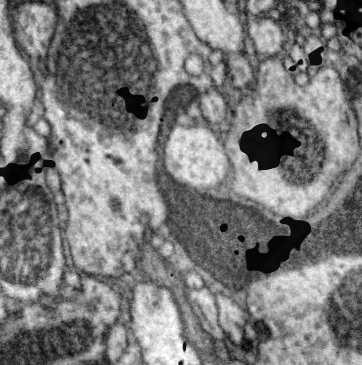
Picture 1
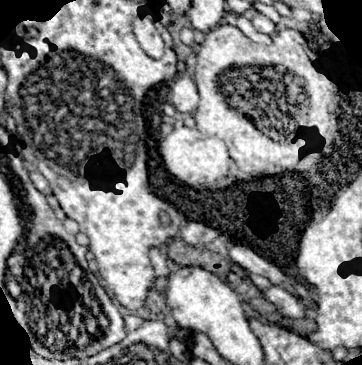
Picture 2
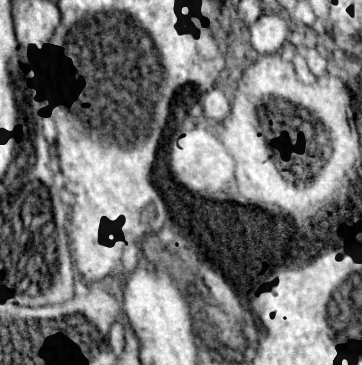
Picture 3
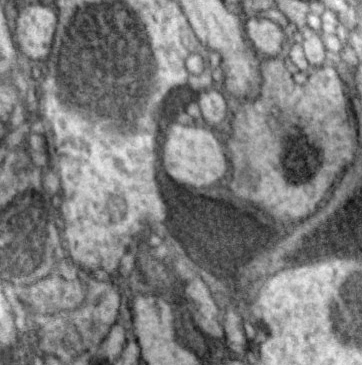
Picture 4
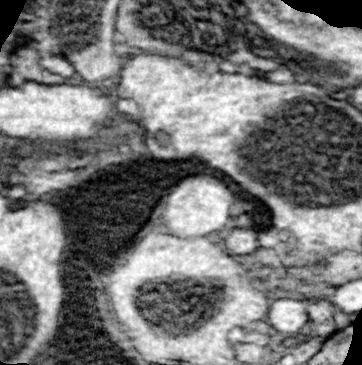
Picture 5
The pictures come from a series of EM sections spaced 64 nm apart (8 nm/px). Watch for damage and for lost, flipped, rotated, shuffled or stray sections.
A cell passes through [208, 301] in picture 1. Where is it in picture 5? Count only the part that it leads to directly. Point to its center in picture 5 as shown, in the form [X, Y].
[42, 162]

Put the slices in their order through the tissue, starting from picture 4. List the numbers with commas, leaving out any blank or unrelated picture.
4, 1, 5, 3, 2

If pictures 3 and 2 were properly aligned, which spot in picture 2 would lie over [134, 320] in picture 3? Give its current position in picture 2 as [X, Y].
[189, 328]

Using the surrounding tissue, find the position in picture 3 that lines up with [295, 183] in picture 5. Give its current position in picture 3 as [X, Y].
[140, 76]

